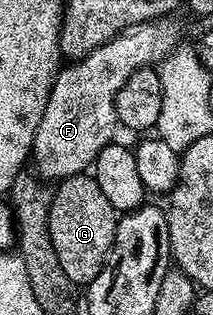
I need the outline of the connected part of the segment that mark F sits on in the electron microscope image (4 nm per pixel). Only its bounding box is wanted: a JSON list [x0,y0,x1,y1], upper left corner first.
[31,17,177,181]

